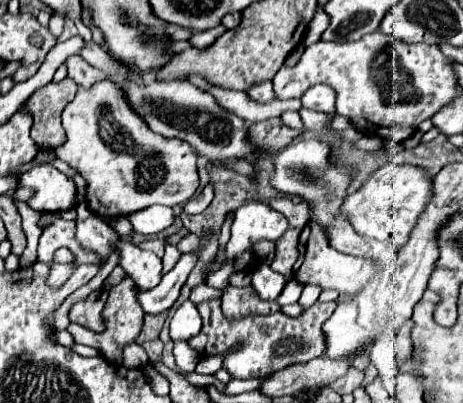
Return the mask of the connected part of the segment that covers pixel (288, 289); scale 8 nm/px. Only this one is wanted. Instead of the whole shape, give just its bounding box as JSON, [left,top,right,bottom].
[277,278,303,306]

